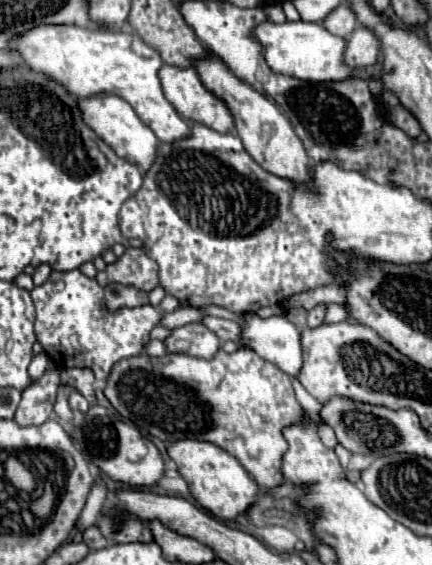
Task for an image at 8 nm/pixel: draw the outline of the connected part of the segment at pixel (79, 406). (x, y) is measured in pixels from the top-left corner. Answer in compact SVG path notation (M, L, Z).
M73 392L73 394L69 396L69 406L71 406L73 410L79 410L79 412L87 412L87 410L89 410L87 398L85 398L83 394L79 394L79 392Z

